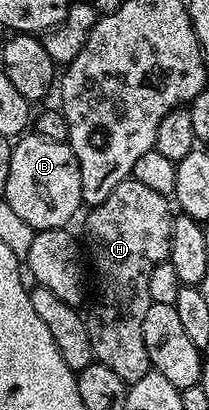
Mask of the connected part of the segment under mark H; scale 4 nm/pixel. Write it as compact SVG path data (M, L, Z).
M127 178L112 190L112 194L108 194L108 198L104 198L104 202L89 209L90 217L86 220L86 240L90 243L88 260L89 263L90 260L94 263L94 276L98 279L98 297L95 298L90 313L87 311L84 316L88 338L92 342L95 361L108 366L112 374L120 374L120 378L128 386L152 371L142 327L144 314L148 314L148 306L151 303L148 294L148 274L152 274L154 267L163 263L170 254L170 204L171 201L167 197L156 194L156 190L144 186L144 182Z

